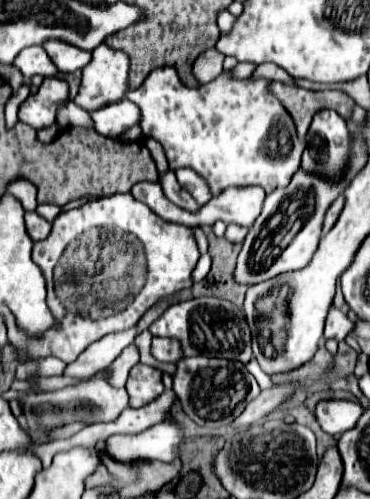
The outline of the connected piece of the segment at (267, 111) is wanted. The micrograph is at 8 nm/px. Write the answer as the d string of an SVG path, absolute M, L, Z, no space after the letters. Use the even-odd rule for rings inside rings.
M162 66L152 70L150 76L146 76L146 80L142 82L142 86L136 90L130 90L126 98L136 102L142 108L142 122L140 122L142 134L162 144L170 170L184 168L184 166L192 168L196 174L200 174L206 180L214 196L226 190L228 186L252 186L252 184L262 186L268 194L278 186L286 186L290 182L292 172L300 166L300 156L306 144L298 140L290 114L286 112L282 102L270 92L270 80L264 80L264 78L238 80L230 76L230 70L222 70L218 78L194 90L182 84L176 68ZM274 126L278 126L278 136L282 136L284 134L282 130L286 130L288 140L284 144L284 138L282 140L278 138L278 152L268 152L270 130Z

